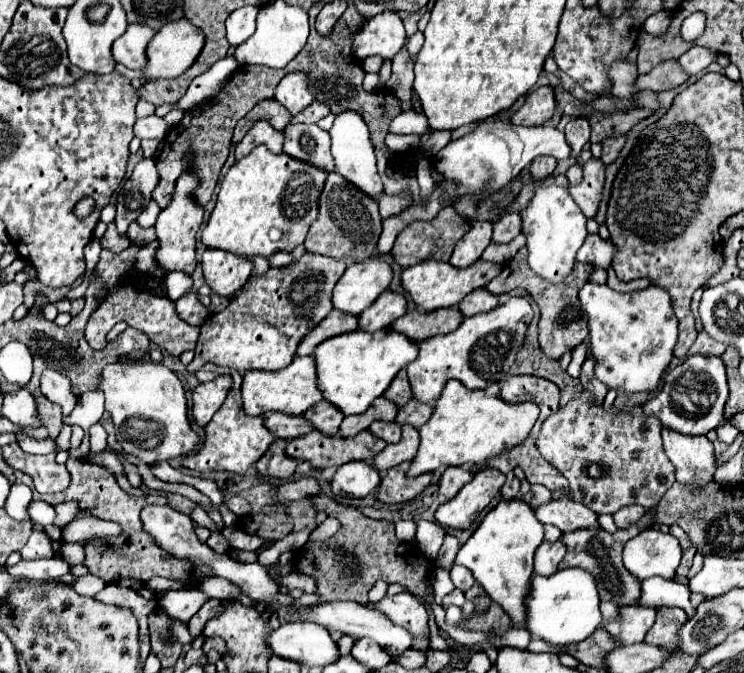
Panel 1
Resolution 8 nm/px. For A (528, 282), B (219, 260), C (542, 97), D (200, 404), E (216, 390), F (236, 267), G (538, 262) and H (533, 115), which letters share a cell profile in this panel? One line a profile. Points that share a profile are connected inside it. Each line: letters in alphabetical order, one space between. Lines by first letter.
A
B F
C H
D E
G

